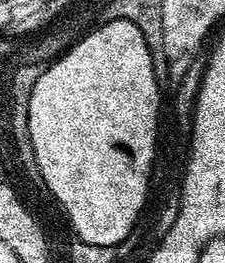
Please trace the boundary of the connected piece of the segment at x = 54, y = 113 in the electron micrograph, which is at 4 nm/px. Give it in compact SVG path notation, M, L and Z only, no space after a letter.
M125 19L105 22L87 31L70 48L64 50L48 65L44 74L35 79L32 92L26 100L25 113L28 118L28 136L32 144L32 152L38 166L37 174L43 177L47 190L59 201L61 209L67 213L71 221L74 237L93 246L118 247L126 240L130 232L140 221L149 202L149 187L152 185L152 167L155 165L157 143L159 141L159 78L155 75L153 51L146 44L145 36L137 24Z

